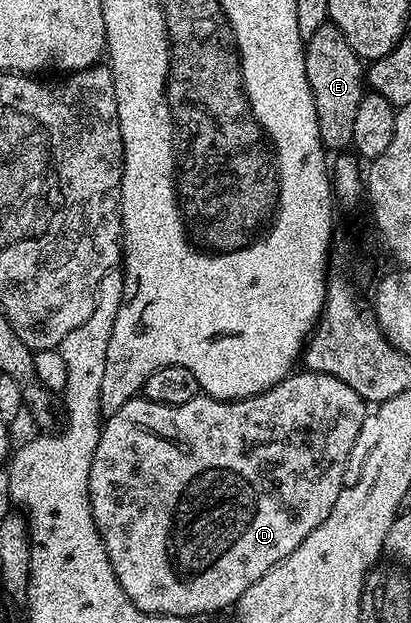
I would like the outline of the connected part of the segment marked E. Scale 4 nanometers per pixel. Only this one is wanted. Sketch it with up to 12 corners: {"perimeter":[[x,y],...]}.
{"perimeter":[[332,22],[305,43],[324,148],[351,147],[365,63]]}

